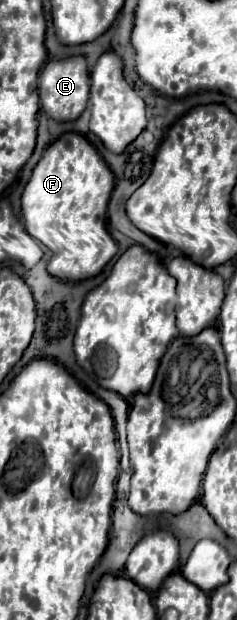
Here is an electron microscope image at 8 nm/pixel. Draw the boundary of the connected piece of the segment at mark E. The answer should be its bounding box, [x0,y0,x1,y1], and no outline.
[39,56,89,122]

